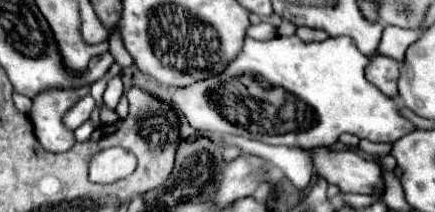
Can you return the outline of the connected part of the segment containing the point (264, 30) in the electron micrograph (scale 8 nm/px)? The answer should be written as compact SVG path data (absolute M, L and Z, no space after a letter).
M258 23L258 25L250 25L246 31L248 37L256 39L256 41L268 41L276 37L276 27L270 23Z

